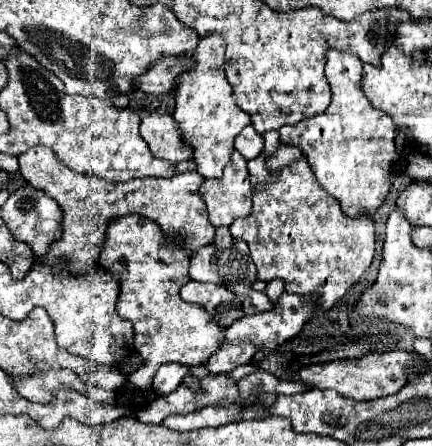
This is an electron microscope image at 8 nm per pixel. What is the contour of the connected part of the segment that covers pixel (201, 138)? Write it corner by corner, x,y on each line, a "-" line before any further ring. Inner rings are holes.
214,32
200,38
196,50
186,52
184,58
192,60
192,68
182,70
176,78
174,98
174,118
182,130
184,140
194,146
194,162
196,170
204,178
220,178
224,166
232,160
234,138
242,132
244,126
250,124
250,118
244,110
240,110
234,102
232,86
224,74
224,36

